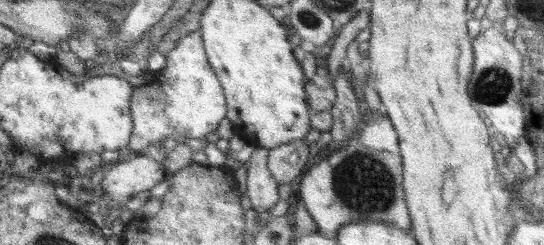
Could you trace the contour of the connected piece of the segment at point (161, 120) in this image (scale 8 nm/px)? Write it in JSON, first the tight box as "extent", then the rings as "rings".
{"extent":[128,31,226,154],"rings":[[[199,31],[179,38],[166,60],[165,68],[153,73],[148,84],[132,88],[129,113],[133,133],[128,146],[135,154],[146,152],[151,145],[162,146],[167,137],[172,137],[179,144],[185,139],[205,139],[226,117],[224,91],[208,63]]]}

